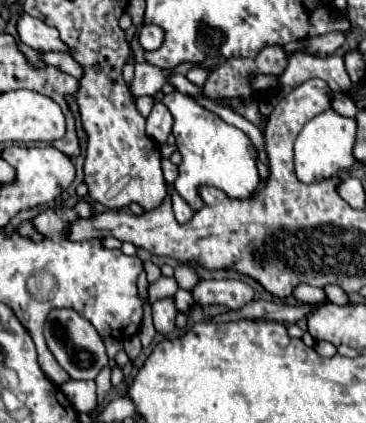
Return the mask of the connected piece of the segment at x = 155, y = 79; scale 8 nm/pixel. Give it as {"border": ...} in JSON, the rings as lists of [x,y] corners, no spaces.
{"border":[[[135,64],[135,80],[133,80],[131,92],[135,96],[155,96],[161,90],[161,86],[167,82],[167,76],[171,72],[187,74],[187,70],[193,66],[195,64],[179,64],[175,70],[165,70],[151,64]]]}

